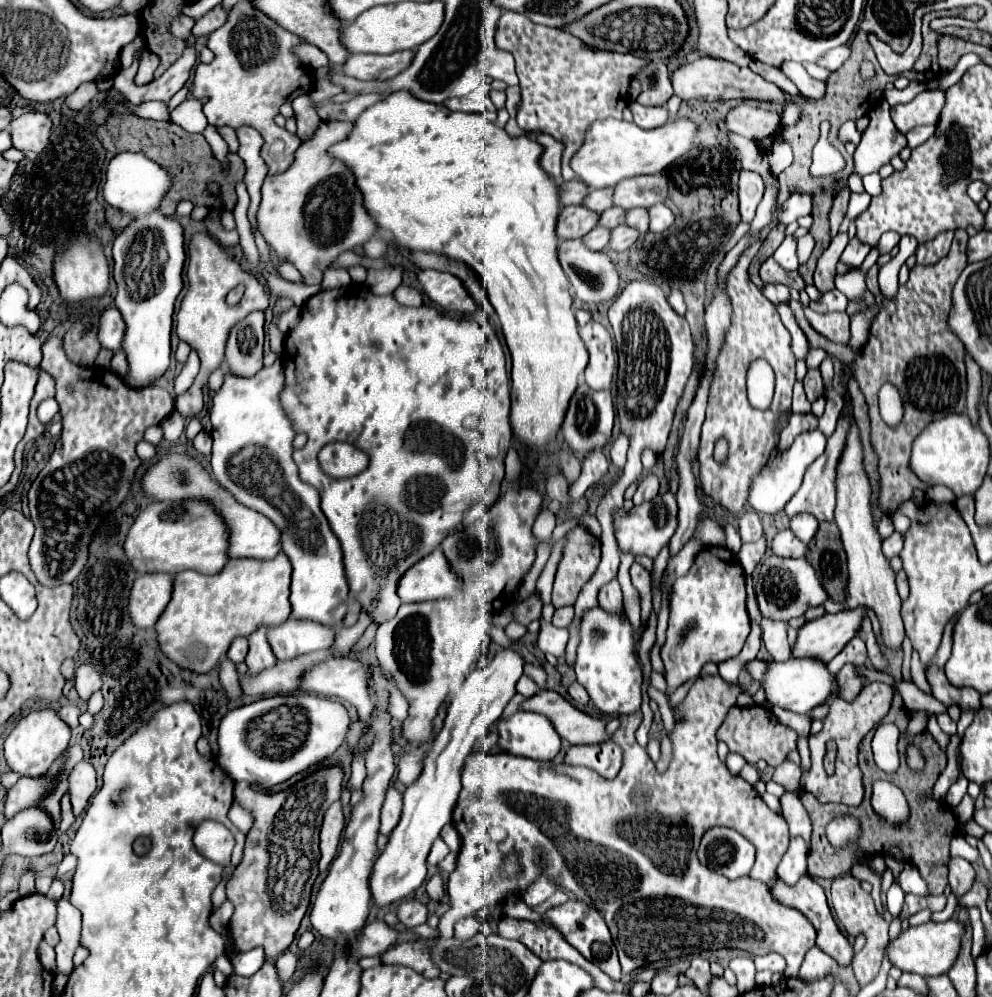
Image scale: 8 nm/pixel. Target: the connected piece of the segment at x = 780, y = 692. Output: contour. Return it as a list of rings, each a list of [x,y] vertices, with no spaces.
[[[788,658],[784,662],[768,660],[766,662],[766,674],[760,682],[764,688],[766,702],[796,714],[808,714],[816,704],[824,704],[824,700],[834,696],[836,684],[834,684],[834,674],[826,670],[824,664],[818,660],[806,660],[806,658]]]

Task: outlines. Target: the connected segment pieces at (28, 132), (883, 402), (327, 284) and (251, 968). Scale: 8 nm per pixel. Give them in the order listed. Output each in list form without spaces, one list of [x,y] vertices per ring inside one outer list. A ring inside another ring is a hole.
[[[28,112],[10,122],[12,146],[18,150],[42,152],[50,140],[50,118],[40,112]]]
[[[884,384],[880,390],[880,414],[882,420],[890,426],[896,426],[902,420],[902,400],[898,390],[892,384]]]
[[[328,268],[324,272],[324,280],[322,280],[322,290],[328,288],[340,288],[340,286],[348,286],[352,280],[348,276],[346,268]]]
[[[254,948],[250,952],[238,952],[236,956],[232,956],[232,968],[240,976],[256,974],[264,962],[266,962],[264,948]]]

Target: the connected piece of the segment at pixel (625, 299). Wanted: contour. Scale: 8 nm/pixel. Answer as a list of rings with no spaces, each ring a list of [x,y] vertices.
[[[630,282],[610,304],[608,320],[614,330],[618,348],[618,396],[616,412],[622,432],[630,438],[628,462],[620,480],[610,488],[604,500],[598,504],[596,518],[602,528],[612,528],[612,510],[622,506],[624,490],[636,482],[642,474],[640,454],[644,448],[652,448],[656,454],[664,452],[666,440],[672,428],[678,400],[692,372],[692,336],[684,316],[676,314],[666,294],[652,282]]]

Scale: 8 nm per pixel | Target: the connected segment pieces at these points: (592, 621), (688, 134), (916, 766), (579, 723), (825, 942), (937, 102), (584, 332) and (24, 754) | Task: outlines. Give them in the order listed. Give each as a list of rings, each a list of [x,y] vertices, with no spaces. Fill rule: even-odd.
[[[600,606],[584,610],[580,620],[580,644],[576,652],[576,680],[586,688],[594,706],[610,716],[640,710],[642,672],[632,656],[632,626],[626,612],[606,612]]]
[[[604,118],[596,120],[588,126],[584,134],[584,142],[578,152],[572,156],[570,166],[578,174],[578,178],[590,188],[612,188],[624,178],[642,176],[642,174],[658,174],[668,164],[678,160],[684,152],[692,148],[692,140],[696,136],[696,124],[690,118],[676,118],[660,128],[642,130],[634,122]]]
[[[914,745],[908,746],[906,751],[906,761],[913,770],[920,772],[920,770],[924,769],[924,757],[920,750]]]
[[[554,690],[536,692],[520,704],[520,710],[546,716],[560,738],[568,744],[600,744],[608,738],[604,732],[604,720],[576,710]]]
[[[804,876],[804,878],[800,878],[796,884],[784,884],[780,878],[776,878],[776,880],[772,880],[770,882],[770,892],[772,892],[772,898],[776,900],[776,902],[780,902],[782,906],[788,906],[788,908],[796,908],[796,910],[800,910],[808,920],[810,920],[810,924],[814,926],[814,930],[816,930],[816,946],[820,948],[820,950],[824,950],[824,952],[828,952],[832,958],[836,958],[840,964],[850,964],[852,962],[852,956],[854,956],[854,952],[852,952],[852,944],[842,936],[842,932],[838,930],[838,926],[836,926],[836,922],[834,922],[834,918],[832,918],[832,914],[830,914],[830,908],[827,903],[827,898],[824,890],[822,890],[822,886],[820,884],[816,884],[812,878],[808,878],[808,876]]]
[[[924,90],[916,98],[906,104],[892,106],[892,118],[896,128],[906,134],[916,126],[930,126],[936,124],[940,108],[944,106],[944,92],[940,90]]]
[[[590,320],[586,326],[580,328],[580,336],[590,352],[590,362],[586,368],[586,384],[592,390],[610,390],[614,370],[616,370],[616,352],[612,344],[612,336],[608,330]]]
[[[44,708],[44,710],[30,712],[16,724],[16,728],[8,734],[4,742],[4,756],[6,756],[10,770],[14,770],[16,774],[38,778],[48,772],[52,762],[68,748],[68,742],[70,742],[68,724],[64,724],[54,710]]]

